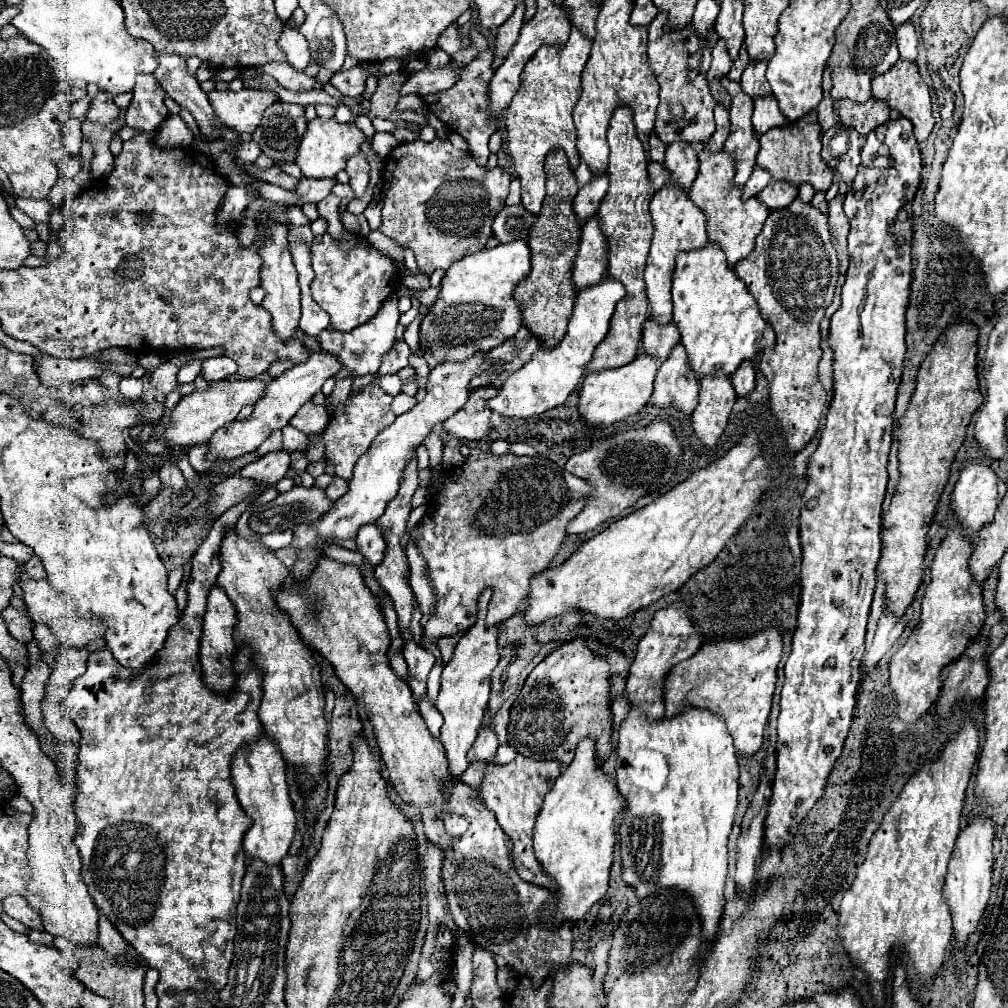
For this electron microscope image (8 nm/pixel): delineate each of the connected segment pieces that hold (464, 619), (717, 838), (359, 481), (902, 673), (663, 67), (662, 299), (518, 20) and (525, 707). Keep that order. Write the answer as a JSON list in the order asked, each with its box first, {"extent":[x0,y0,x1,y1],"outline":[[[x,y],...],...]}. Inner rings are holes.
[{"extent":[414,449,592,641],"outline":[[[472,449],[464,465],[444,469],[442,475],[444,487],[440,495],[430,501],[430,511],[414,531],[438,597],[436,615],[424,625],[424,635],[432,641],[444,635],[456,635],[458,631],[468,631],[476,622],[478,597],[486,587],[494,589],[488,605],[488,625],[498,625],[516,615],[528,599],[528,581],[532,575],[550,567],[550,561],[568,537],[568,521],[584,509],[588,495],[592,495],[592,487],[572,473],[568,473],[566,483],[566,471],[546,457],[492,455]]]},{"extent":[616,705,740,941],"outline":[[[632,705],[628,709],[628,715],[618,729],[618,749],[616,749],[616,781],[618,781],[616,785],[618,785],[618,791],[622,793],[622,797],[626,799],[626,817],[628,817],[628,819],[618,821],[618,833],[620,833],[618,841],[620,841],[622,869],[624,869],[622,879],[638,891],[640,899],[650,893],[656,893],[658,889],[680,889],[680,891],[686,891],[688,895],[692,895],[692,899],[696,903],[696,911],[702,919],[702,931],[704,931],[706,941],[716,935],[718,921],[720,921],[722,909],[724,909],[724,883],[726,883],[726,875],[728,875],[726,843],[728,843],[728,835],[732,829],[734,811],[738,805],[738,777],[740,777],[740,769],[738,769],[738,755],[736,755],[736,747],[732,743],[732,735],[728,735],[726,723],[716,713],[712,713],[704,707],[684,707],[674,717],[662,717],[662,719],[650,723],[648,715],[644,713],[642,707]]]},{"extent":[292,353,488,577],"outline":[[[488,353],[472,355],[472,359],[460,363],[444,361],[430,371],[426,399],[422,403],[416,403],[408,413],[396,417],[396,421],[390,427],[382,429],[376,435],[376,439],[370,445],[370,451],[366,451],[354,467],[354,477],[348,483],[348,493],[340,497],[318,523],[300,525],[294,529],[292,545],[298,549],[298,561],[292,567],[294,577],[308,577],[308,573],[316,567],[316,559],[320,559],[322,555],[322,545],[328,543],[328,539],[352,539],[356,537],[360,525],[376,523],[376,519],[384,513],[386,503],[396,497],[404,475],[404,467],[410,463],[410,457],[416,457],[416,449],[434,429],[438,429],[450,415],[454,415],[466,405],[468,395],[472,393],[468,383],[472,377],[482,375],[484,367],[488,367]]]},{"extent":[890,529,986,723],"outline":[[[952,529],[938,547],[930,567],[930,583],[922,599],[920,623],[910,633],[906,645],[900,647],[890,661],[890,685],[898,699],[898,715],[906,723],[914,723],[936,703],[946,679],[946,665],[964,653],[968,641],[978,635],[984,625],[986,615],[982,605],[982,583],[970,575],[970,555],[970,539],[964,537],[962,529]],[[934,639],[938,639],[938,655],[934,653]]]},{"extent":[648,13,716,145],"outline":[[[658,13],[656,19],[648,25],[648,61],[656,73],[656,79],[660,83],[660,105],[656,115],[654,133],[668,145],[674,141],[688,141],[688,143],[702,143],[708,139],[716,125],[714,125],[714,105],[716,101],[710,95],[710,87],[706,81],[706,71],[712,61],[712,47],[716,45],[716,33],[712,27],[712,35],[708,39],[696,39],[696,31],[692,31],[692,25],[680,31],[664,31],[666,25],[664,13]],[[674,103],[680,103],[684,107],[682,117],[672,117],[670,107]]]},{"extent":[644,183,708,325],"outline":[[[666,183],[660,191],[654,193],[650,201],[650,215],[654,223],[654,237],[650,245],[650,255],[646,259],[646,269],[644,269],[644,281],[646,281],[646,295],[650,301],[650,317],[656,319],[658,323],[666,325],[672,321],[672,295],[668,295],[672,287],[672,271],[674,271],[674,257],[680,251],[690,251],[704,247],[708,243],[708,233],[706,233],[706,217],[700,207],[696,207],[686,189]]]},{"extent":[494,3,526,67],"outline":[[[520,3],[516,7],[516,11],[512,13],[512,17],[498,27],[498,33],[496,33],[496,49],[494,49],[494,67],[500,67],[504,63],[504,59],[508,57],[510,47],[520,37],[520,29],[524,25],[524,11],[526,11],[526,7],[524,7],[524,3]]]},{"extent":[508,637,614,767],"outline":[[[584,637],[562,643],[532,669],[512,705],[508,723],[508,743],[518,749],[518,753],[532,759],[558,759],[564,767],[572,763],[578,741],[588,735],[596,739],[598,759],[606,761],[614,751],[612,733],[610,663],[590,651]],[[552,687],[564,687],[564,705],[550,705],[546,699],[542,701],[542,697],[552,695]]]}]

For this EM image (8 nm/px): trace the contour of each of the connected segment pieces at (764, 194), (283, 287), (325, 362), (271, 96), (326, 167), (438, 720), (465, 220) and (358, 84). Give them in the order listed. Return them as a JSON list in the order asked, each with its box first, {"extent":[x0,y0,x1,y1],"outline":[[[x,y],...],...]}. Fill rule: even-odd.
[{"extent":[758,181,798,209],"outline":[[[770,181],[760,193],[758,199],[770,207],[770,209],[782,209],[788,207],[798,197],[798,187],[788,181]]]},{"extent":[256,217,300,343],"outline":[[[262,217],[256,223],[266,223],[270,227],[264,247],[260,249],[262,257],[262,269],[260,269],[260,279],[262,279],[262,289],[266,291],[266,297],[262,301],[262,307],[272,315],[272,331],[276,337],[280,337],[284,343],[294,339],[298,321],[300,321],[300,287],[298,287],[298,273],[292,265],[292,257],[288,251],[288,225],[276,223],[274,219]]]},{"extent":[210,351,340,459],"outline":[[[324,351],[320,353],[310,353],[310,357],[300,363],[294,365],[292,369],[288,369],[286,373],[282,373],[280,377],[272,379],[264,397],[254,405],[252,415],[248,417],[248,421],[236,421],[230,423],[228,427],[222,427],[220,431],[216,431],[216,435],[212,435],[210,439],[210,455],[212,457],[224,457],[224,459],[236,459],[242,457],[244,453],[252,453],[258,449],[258,445],[276,429],[282,429],[284,425],[288,425],[288,421],[298,413],[298,409],[310,401],[324,385],[326,379],[334,377],[340,371],[340,361],[334,355],[328,355]]]},{"extent":[210,89,278,133],"outline":[[[212,89],[210,91],[210,103],[212,103],[212,109],[216,111],[216,117],[220,119],[220,123],[228,125],[230,129],[238,131],[238,133],[254,133],[254,129],[260,125],[262,121],[262,115],[264,111],[278,99],[276,93],[268,93],[268,91],[262,91],[262,89],[242,89],[238,93],[234,91],[218,91],[218,89]]]},{"extent":[296,117,366,177],"outline":[[[316,117],[314,121],[308,123],[306,135],[300,143],[296,165],[302,169],[304,177],[334,177],[338,171],[342,171],[348,163],[350,157],[354,157],[360,151],[360,145],[366,141],[366,135],[356,127],[354,121],[350,123],[338,123],[334,117],[332,119],[322,119]]]},{"extent":[419,695,443,738],"outline":[[[427,695],[419,703],[420,713],[423,716],[429,731],[435,738],[439,738],[440,729],[443,725],[443,718],[434,705],[431,704]]]},{"extent":[380,139,510,277],"outline":[[[448,139],[400,143],[386,159],[380,231],[412,249],[418,269],[426,277],[436,269],[446,271],[472,251],[474,239],[480,239],[480,249],[486,247],[492,237],[492,221],[504,207],[510,179],[504,167],[480,167],[470,153],[454,149]]]},{"extent":[330,65,368,97],"outline":[[[356,65],[348,71],[338,71],[332,75],[330,83],[342,91],[346,97],[358,97],[366,89],[366,79],[368,79],[368,65]]]}]

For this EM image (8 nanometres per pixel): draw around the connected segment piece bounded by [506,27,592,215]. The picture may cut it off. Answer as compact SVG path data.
M574 27L566 45L544 45L536 51L536 55L526 63L522 71L522 85L514 95L508 115L508 149L514 161L514 169L518 179L522 181L522 205L538 215L546 196L546 175L542 171L545 157L550 149L562 147L568 155L572 167L578 165L576 151L576 129L572 121L572 109L580 97L580 75L588 61L592 47L592 39L584 37L584 33Z

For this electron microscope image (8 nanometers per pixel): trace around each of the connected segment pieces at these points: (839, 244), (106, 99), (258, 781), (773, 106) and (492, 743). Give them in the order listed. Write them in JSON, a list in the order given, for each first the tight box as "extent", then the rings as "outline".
[{"extent":[828,199,848,281],"outline":[[[832,199],[828,203],[828,227],[830,227],[830,233],[832,233],[832,243],[838,251],[838,259],[840,259],[840,279],[838,281],[844,281],[844,275],[846,275],[846,269],[848,269],[848,253],[846,253],[846,237],[848,237],[848,217],[844,215],[842,211],[842,201],[844,199]]]},{"extent":[86,91,120,125],"outline":[[[98,91],[98,95],[90,103],[86,119],[94,121],[94,123],[102,123],[102,125],[112,123],[120,113],[120,109],[112,101],[114,101],[114,97],[108,95],[108,91]]]},{"extent":[232,735,296,865],"outline":[[[262,735],[260,741],[240,749],[232,759],[232,781],[238,801],[242,809],[254,819],[254,825],[244,835],[242,847],[250,859],[260,859],[266,865],[280,865],[296,837],[296,813],[288,795],[286,765],[280,757],[282,755],[276,745],[266,739],[266,735]]]},{"extent":[752,95,790,135],"outline":[[[768,95],[768,99],[754,99],[754,115],[752,115],[756,135],[766,133],[772,127],[786,127],[790,121],[778,109],[776,97]]]},{"extent":[468,727,498,761],"outline":[[[480,727],[478,737],[468,751],[468,757],[474,757],[474,761],[488,761],[488,757],[496,757],[498,739],[490,727]]]}]

